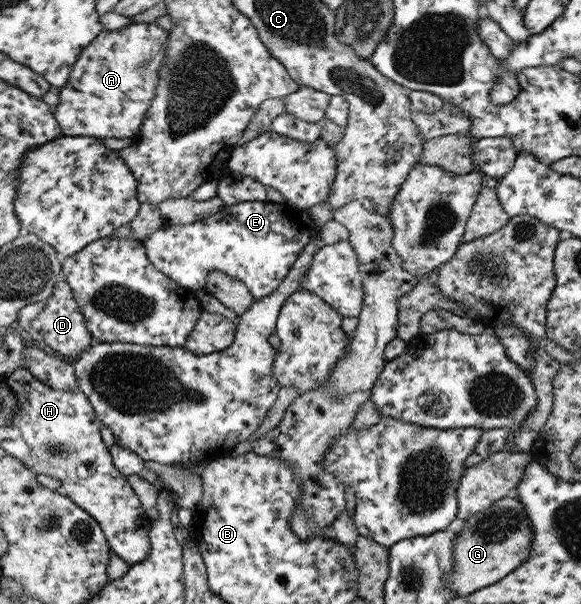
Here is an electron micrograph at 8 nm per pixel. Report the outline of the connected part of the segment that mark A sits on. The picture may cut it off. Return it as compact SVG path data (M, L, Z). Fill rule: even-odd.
M154 22L131 23L119 30L103 29L83 49L67 84L59 89L60 104L53 112L64 135L134 139L157 94L159 69L169 43L167 35L169 32Z

